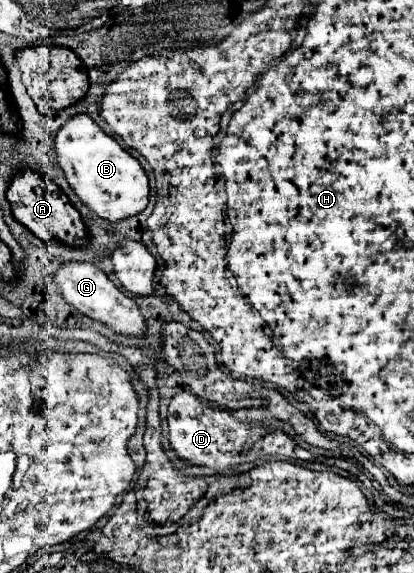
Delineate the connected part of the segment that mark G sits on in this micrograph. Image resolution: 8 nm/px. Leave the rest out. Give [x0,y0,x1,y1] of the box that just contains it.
[53,262,147,338]

